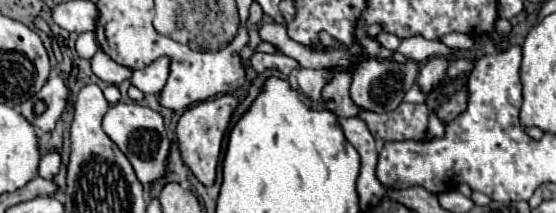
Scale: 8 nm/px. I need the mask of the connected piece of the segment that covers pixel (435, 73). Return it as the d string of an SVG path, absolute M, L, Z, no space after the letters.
M432 57L428 59L422 69L420 69L420 75L418 75L418 87L422 93L430 93L436 83L440 83L444 77L446 77L446 67L448 67L448 61L444 57Z

